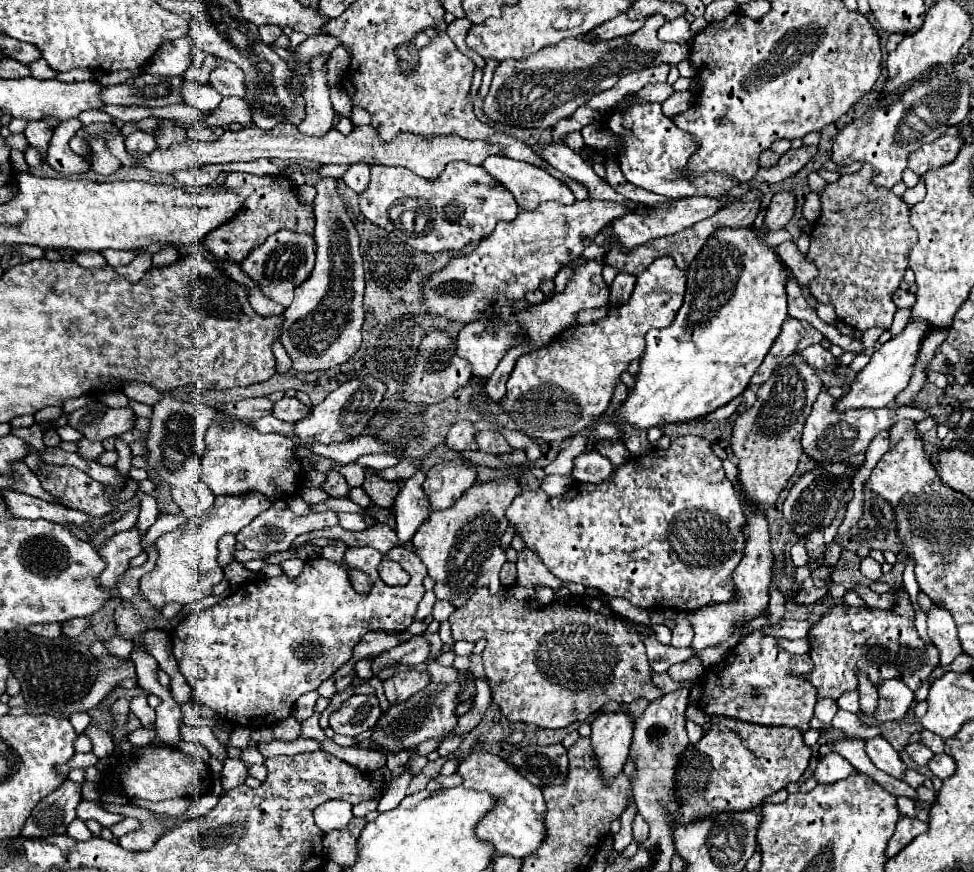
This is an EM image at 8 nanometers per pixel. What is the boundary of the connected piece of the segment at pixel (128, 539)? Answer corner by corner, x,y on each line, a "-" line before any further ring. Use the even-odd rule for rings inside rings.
132,527
128,531
120,531
120,533
112,535
108,541
104,541
104,545
98,549
98,553
106,559
108,567
100,575
100,585
116,591
118,575
122,575
128,569
128,563
132,557
142,553
142,535
144,535
142,531

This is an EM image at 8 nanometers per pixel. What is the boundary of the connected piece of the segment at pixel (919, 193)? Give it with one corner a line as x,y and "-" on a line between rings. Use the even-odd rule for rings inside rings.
920,181
914,189
906,189
906,193
904,193
902,199
908,205
916,205
916,203
920,203
924,199
924,195
926,195
926,187
924,187
924,181

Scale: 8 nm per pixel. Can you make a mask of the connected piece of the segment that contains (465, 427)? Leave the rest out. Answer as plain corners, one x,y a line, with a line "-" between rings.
460,421
456,423
448,435
446,435
446,445
450,449
454,449
456,453
462,453
462,451
476,451
478,445
476,445
476,429
470,421

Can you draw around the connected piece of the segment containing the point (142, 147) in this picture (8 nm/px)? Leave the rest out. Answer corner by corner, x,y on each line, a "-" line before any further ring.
160,119
156,129
152,133
146,131
134,131
126,137
126,149
128,151
140,151
140,153
152,153
156,149
156,137
162,133
162,129
176,125
176,121
168,121
168,119

